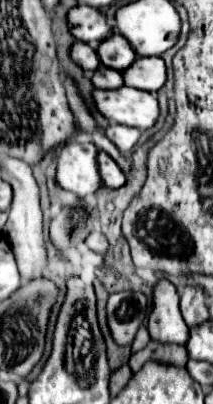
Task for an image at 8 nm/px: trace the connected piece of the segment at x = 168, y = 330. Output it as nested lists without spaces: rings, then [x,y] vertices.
[[[159,280],[155,286],[153,312],[149,316],[151,340],[161,344],[185,346],[189,340],[189,328],[179,312],[179,294],[167,280]]]

